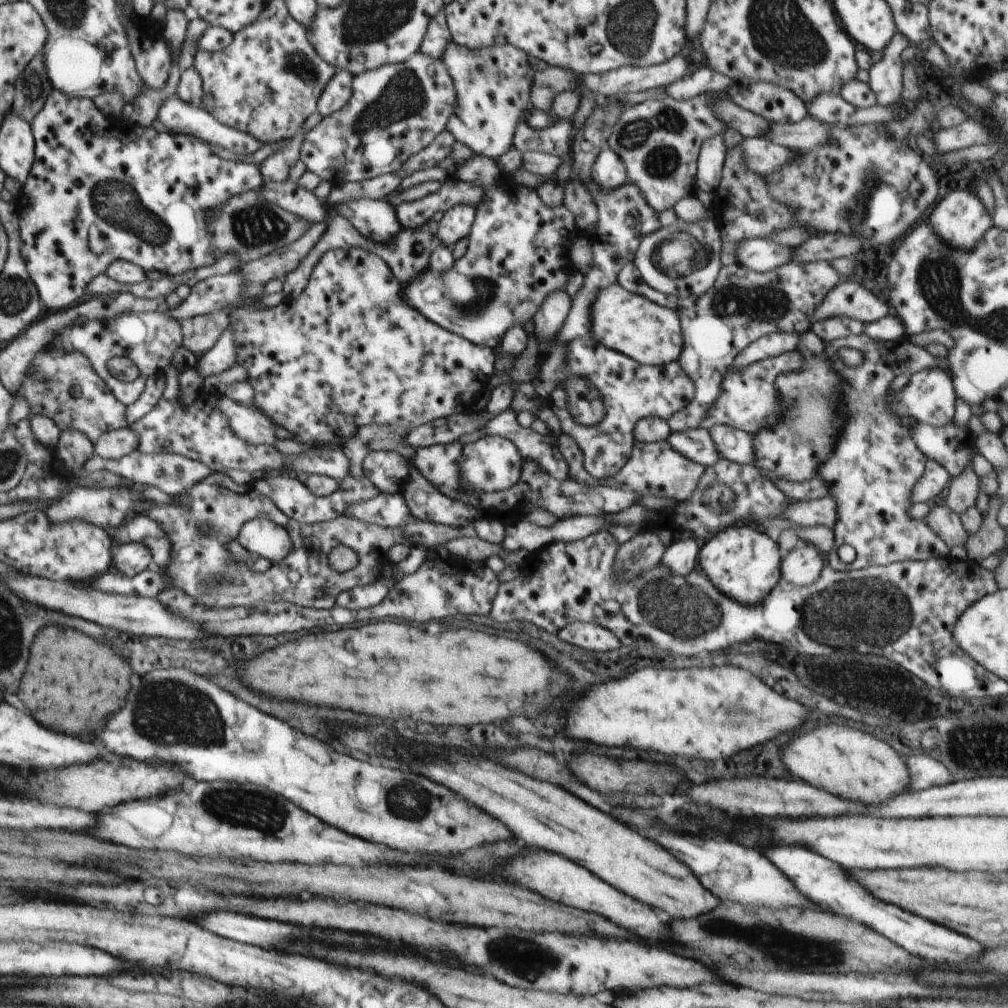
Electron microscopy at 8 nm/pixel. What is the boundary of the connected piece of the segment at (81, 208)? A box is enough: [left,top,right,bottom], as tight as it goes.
[16,92,263,312]

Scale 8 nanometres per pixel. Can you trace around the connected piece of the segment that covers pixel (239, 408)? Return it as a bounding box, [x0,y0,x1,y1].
[219,395,274,445]

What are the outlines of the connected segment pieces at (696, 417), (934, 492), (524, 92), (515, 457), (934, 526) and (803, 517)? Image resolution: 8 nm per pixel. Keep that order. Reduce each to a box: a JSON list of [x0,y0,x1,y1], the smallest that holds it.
[[616,260,842,432],[911,459,951,504],[440,42,534,159],[461,435,523,493],[922,504,969,548],[782,497,838,529]]

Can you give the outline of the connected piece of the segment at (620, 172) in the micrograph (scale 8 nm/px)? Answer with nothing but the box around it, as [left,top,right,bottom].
[591,146,628,190]

